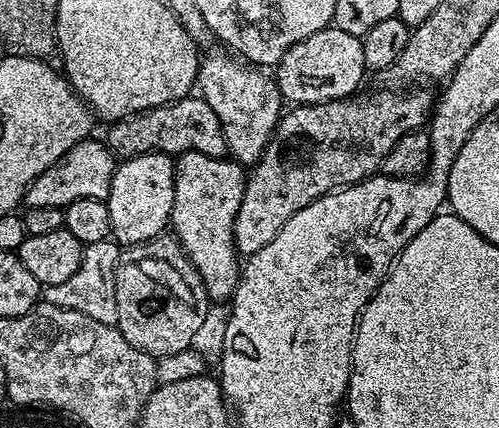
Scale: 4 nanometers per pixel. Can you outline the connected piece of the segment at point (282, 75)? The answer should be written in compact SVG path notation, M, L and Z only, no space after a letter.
M328 26L317 30L317 34L309 34L309 38L297 42L280 58L274 69L274 83L288 105L324 104L358 93L359 83L367 71L362 39Z

